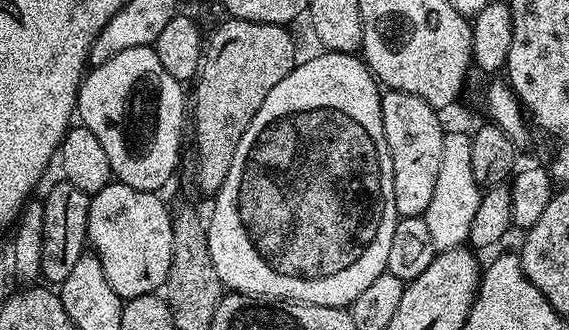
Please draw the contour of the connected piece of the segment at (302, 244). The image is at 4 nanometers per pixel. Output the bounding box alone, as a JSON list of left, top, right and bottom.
[207,51,399,308]

